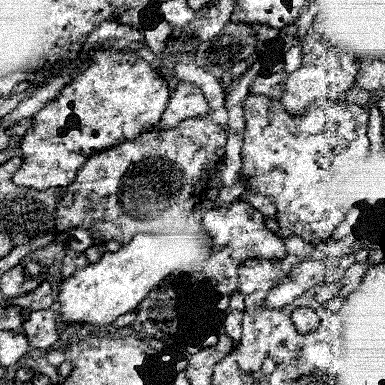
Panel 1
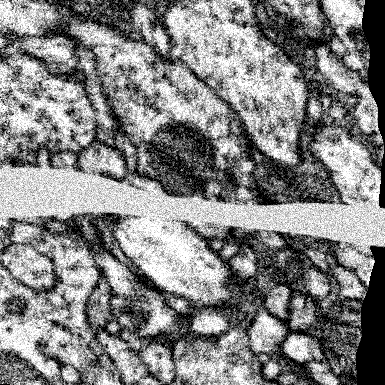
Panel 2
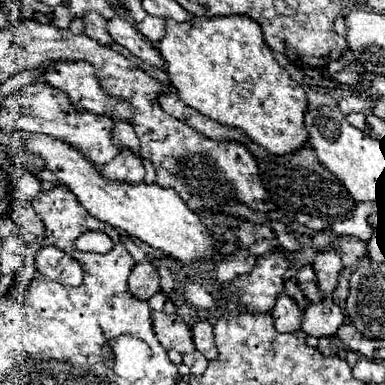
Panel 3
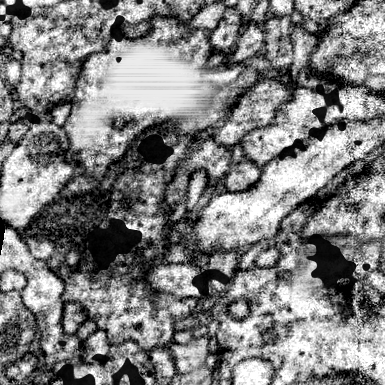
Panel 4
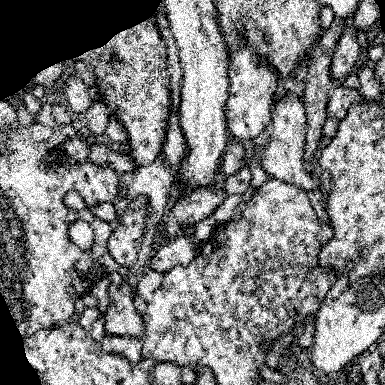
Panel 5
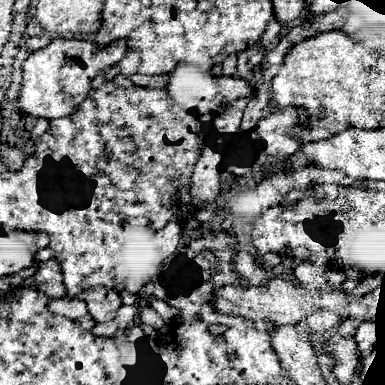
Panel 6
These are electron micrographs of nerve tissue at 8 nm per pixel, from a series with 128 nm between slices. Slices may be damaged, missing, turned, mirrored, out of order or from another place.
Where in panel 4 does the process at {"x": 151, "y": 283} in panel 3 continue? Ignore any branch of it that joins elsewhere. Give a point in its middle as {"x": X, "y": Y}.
{"x": 221, "y": 264}

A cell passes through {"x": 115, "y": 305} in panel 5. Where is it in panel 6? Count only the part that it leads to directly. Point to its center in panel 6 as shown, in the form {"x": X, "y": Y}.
{"x": 102, "y": 303}

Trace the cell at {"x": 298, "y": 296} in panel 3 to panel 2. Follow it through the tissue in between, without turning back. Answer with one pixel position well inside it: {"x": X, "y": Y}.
{"x": 277, "y": 303}

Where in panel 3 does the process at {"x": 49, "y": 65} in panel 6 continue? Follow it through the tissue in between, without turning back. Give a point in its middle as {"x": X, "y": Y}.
{"x": 362, "y": 164}

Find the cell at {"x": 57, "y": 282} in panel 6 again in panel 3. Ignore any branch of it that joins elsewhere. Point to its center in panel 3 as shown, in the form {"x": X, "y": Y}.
{"x": 287, "y": 314}

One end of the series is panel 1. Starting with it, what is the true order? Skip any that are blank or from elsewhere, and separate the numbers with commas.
1, 2, 3, 4, 5, 6

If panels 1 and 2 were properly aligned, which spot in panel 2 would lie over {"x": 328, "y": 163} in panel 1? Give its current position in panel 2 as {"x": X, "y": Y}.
{"x": 6, "y": 112}

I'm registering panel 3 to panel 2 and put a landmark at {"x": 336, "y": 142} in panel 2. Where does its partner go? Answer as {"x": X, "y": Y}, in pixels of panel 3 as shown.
{"x": 348, "y": 142}

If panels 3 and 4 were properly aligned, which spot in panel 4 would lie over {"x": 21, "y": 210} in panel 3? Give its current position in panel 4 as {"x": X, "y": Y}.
{"x": 350, "y": 223}

